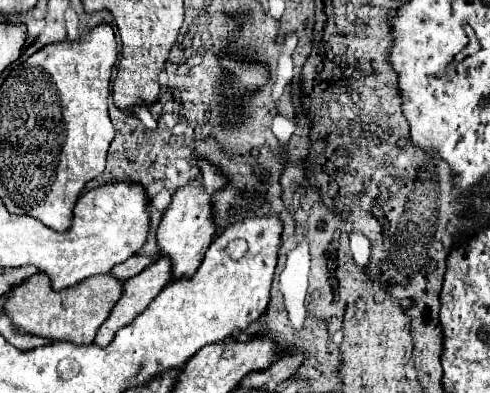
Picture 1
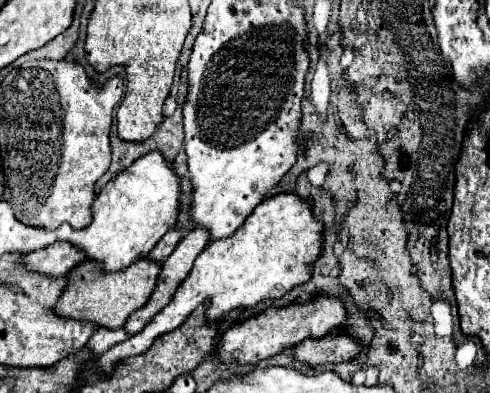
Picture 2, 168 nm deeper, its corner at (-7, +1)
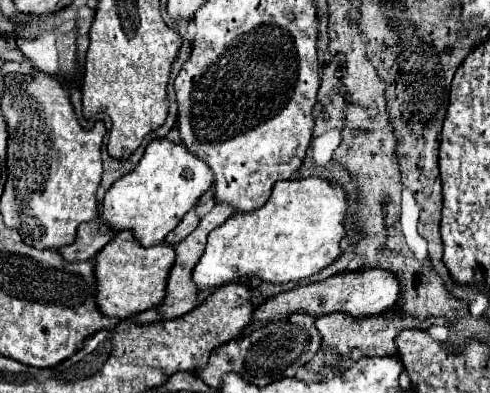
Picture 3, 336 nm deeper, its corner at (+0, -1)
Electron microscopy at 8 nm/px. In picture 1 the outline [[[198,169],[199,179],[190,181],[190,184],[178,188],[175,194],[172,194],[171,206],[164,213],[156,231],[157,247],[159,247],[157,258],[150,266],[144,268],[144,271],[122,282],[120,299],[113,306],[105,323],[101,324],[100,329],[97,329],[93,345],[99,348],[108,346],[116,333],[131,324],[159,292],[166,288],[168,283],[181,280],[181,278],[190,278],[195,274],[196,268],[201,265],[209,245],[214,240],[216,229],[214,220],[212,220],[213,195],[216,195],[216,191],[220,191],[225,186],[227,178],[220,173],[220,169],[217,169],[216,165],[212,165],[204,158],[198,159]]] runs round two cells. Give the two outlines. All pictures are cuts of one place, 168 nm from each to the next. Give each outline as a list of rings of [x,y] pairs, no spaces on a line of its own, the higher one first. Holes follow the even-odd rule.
[[[204,158],[198,159],[198,169],[199,179],[190,181],[190,184],[178,188],[175,194],[172,194],[171,206],[164,213],[156,231],[157,247],[159,247],[157,258],[166,258],[169,261],[171,271],[169,283],[193,276],[214,240],[216,225],[212,220],[213,195],[225,186],[227,178],[220,173],[216,165],[212,165]]]
[[[155,258],[150,266],[144,268],[144,271],[123,281],[120,299],[113,306],[105,323],[97,329],[92,344],[99,348],[108,346],[116,333],[131,324],[159,292],[166,288],[170,278],[169,261],[166,258]]]

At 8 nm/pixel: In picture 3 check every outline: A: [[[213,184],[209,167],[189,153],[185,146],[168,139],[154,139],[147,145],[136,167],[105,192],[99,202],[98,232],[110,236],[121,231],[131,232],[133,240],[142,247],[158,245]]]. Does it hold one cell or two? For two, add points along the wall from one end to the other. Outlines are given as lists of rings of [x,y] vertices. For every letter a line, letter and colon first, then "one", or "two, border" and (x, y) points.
A: one

